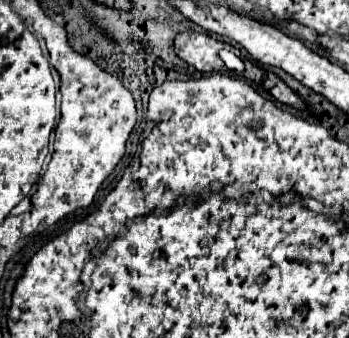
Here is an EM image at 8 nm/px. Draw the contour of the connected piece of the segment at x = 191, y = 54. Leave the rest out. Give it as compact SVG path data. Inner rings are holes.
M182 32L174 40L176 54L194 66L200 72L224 72L226 66L218 52L222 48L230 48L230 44L224 44L212 36L200 34L200 32Z

